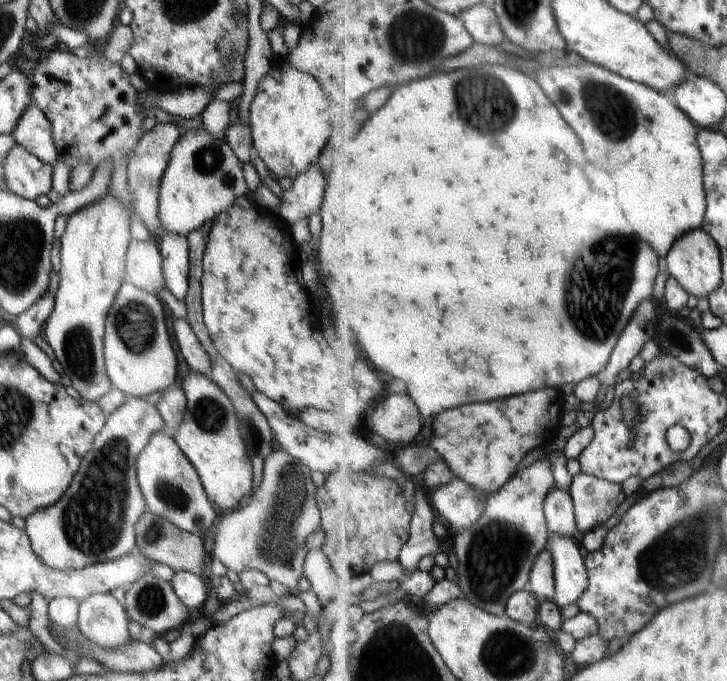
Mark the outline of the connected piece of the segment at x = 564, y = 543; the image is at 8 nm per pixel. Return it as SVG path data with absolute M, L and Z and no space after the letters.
M550 535L550 546L556 560L556 603L561 609L576 604L590 588L589 568L582 548L572 536Z

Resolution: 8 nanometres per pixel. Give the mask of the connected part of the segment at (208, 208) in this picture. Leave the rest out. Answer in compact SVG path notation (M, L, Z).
M207 121L200 128L182 129L174 144L168 168L160 180L158 190L158 216L163 232L189 235L198 230L206 220L213 221L218 214L232 208L234 200L247 194L242 162L232 152L226 136L216 140L206 130Z

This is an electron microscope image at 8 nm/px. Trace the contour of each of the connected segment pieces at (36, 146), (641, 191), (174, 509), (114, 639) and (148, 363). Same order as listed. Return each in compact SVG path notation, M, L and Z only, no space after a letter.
M32 101L26 112L22 114L16 128L11 132L16 145L22 146L30 154L37 156L42 162L54 166L58 153L54 146L52 125L48 118Z
M588 61L584 66L540 66L536 77L550 100L557 104L562 116L582 136L590 160L610 174L616 174L618 200L633 229L660 258L668 258L674 244L688 232L703 228L708 214L705 186L705 160L699 144L699 128L686 113L672 104L671 95L626 78L609 68Z
M166 430L154 432L146 448L137 454L136 472L138 486L148 511L166 518L176 528L196 536L203 537L206 530L212 530L221 513L208 500L194 466L188 462L188 458L182 454L178 444L175 444Z
M110 592L92 594L79 601L77 628L92 644L120 650L131 638L128 618L125 608Z
M124 281L106 314L104 358L112 385L126 396L146 398L174 384L178 362L170 344L162 302L157 295Z

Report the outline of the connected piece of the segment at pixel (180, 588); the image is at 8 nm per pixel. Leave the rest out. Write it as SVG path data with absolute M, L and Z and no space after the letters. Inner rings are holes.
M178 571L169 583L186 608L202 610L209 590L207 581L203 577L188 571Z

